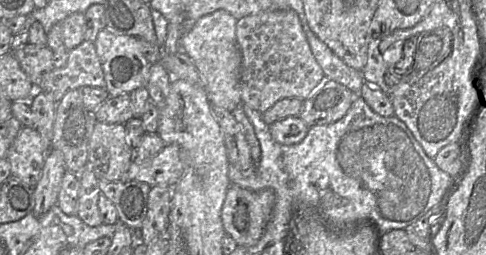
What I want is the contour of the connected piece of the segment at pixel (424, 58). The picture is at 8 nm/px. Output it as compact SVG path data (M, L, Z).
M438 29L435 34L430 34L423 37L421 40L416 40L419 46L416 47L416 57L413 54L413 70L409 74L400 74L399 80L406 84L414 84L421 79L427 72L436 68L451 52L451 34L448 30Z

